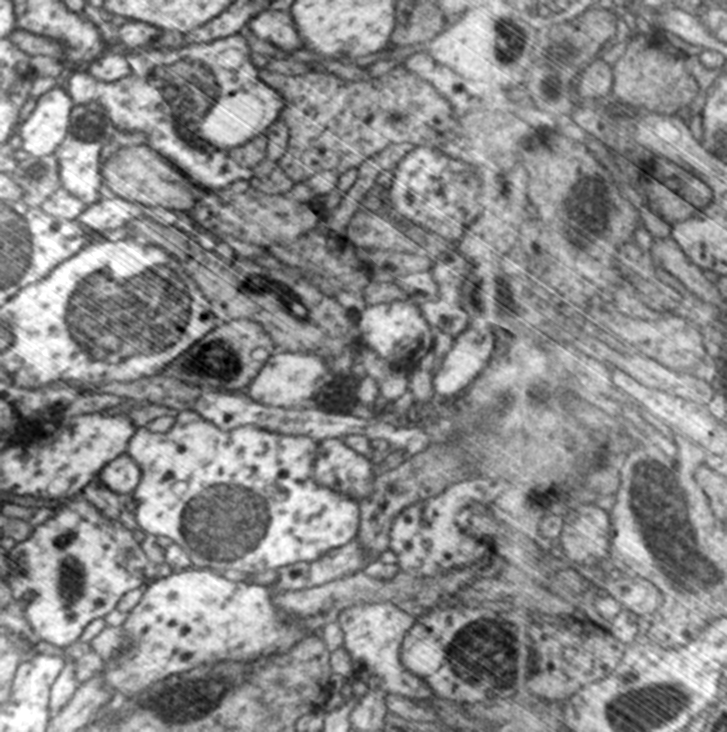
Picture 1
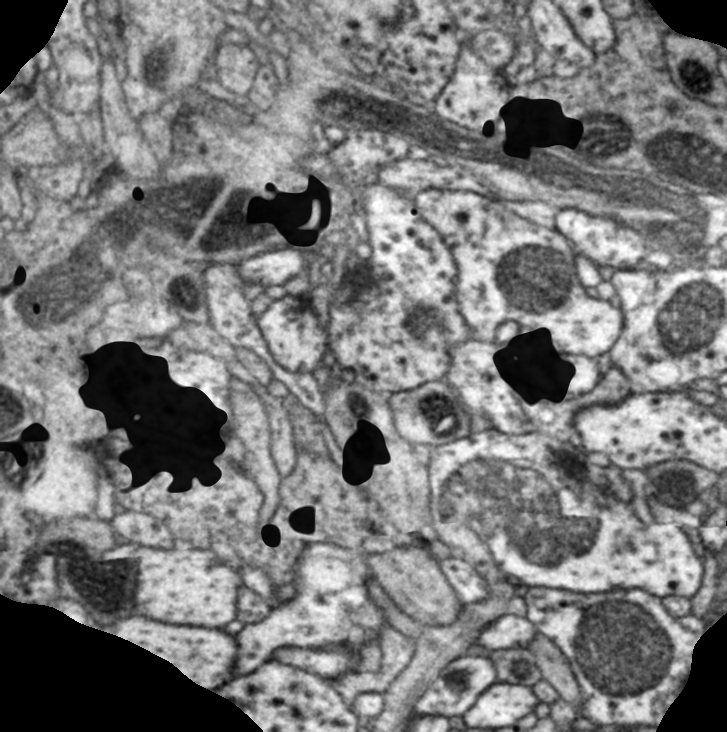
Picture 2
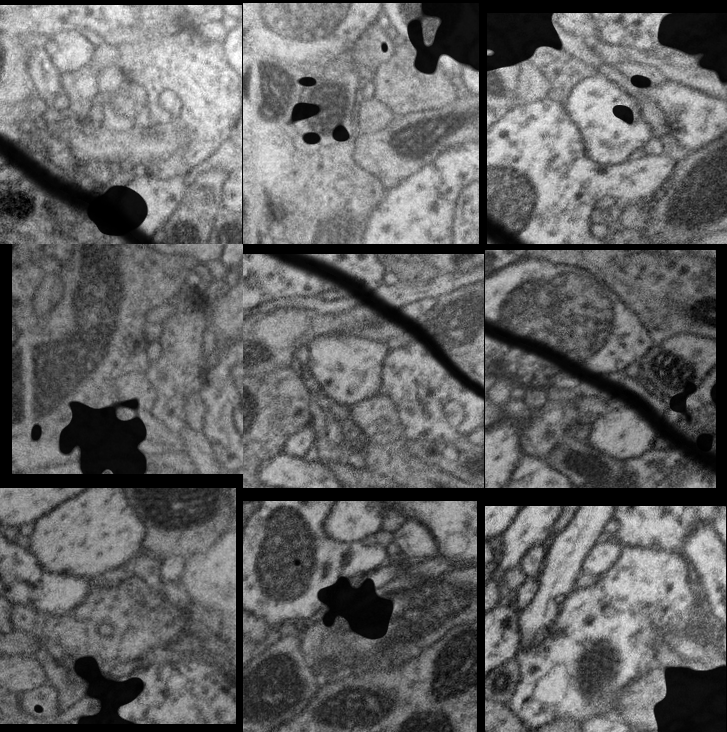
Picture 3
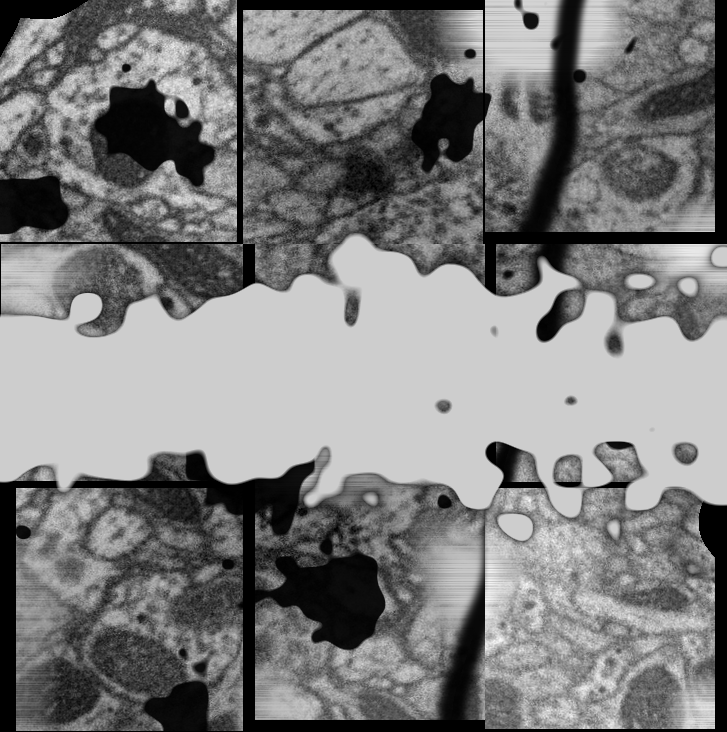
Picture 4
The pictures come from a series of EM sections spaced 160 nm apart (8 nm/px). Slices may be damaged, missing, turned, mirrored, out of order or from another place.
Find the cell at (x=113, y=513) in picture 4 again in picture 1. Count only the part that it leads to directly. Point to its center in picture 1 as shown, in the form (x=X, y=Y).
(x=244, y=500)

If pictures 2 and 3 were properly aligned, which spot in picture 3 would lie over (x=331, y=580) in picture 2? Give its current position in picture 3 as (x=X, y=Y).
(x=707, y=645)

